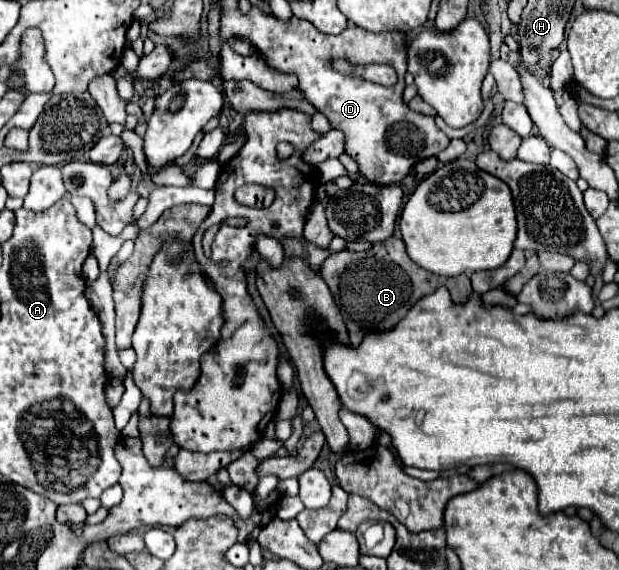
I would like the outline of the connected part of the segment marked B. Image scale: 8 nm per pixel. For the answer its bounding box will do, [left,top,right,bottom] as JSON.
[321,237,473,347]

